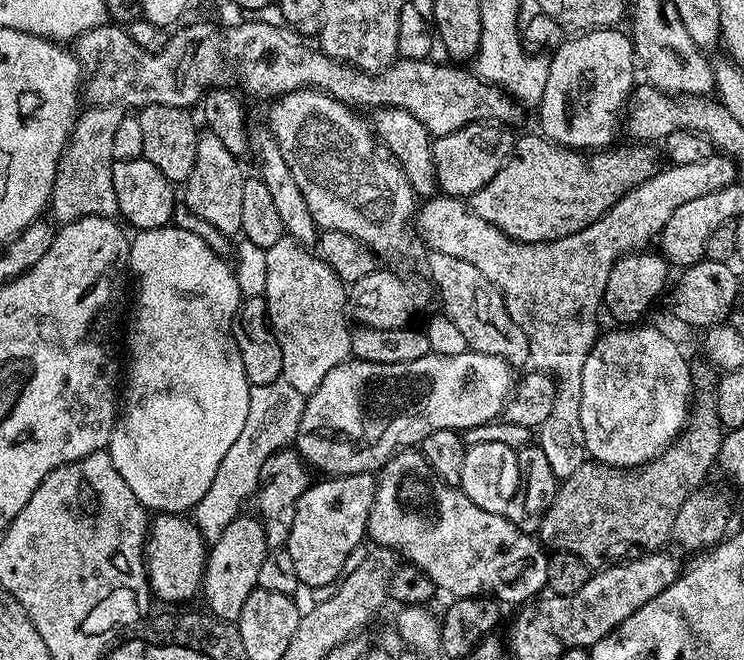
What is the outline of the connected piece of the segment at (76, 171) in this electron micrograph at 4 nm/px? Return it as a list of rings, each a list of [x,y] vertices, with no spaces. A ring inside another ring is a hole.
[[[101,103],[96,108],[88,108],[76,117],[72,133],[68,135],[68,145],[60,155],[58,170],[52,187],[50,216],[57,225],[63,226],[78,218],[87,216],[115,217],[118,213],[118,198],[114,198],[114,130],[118,130],[118,122],[122,115],[119,104]]]

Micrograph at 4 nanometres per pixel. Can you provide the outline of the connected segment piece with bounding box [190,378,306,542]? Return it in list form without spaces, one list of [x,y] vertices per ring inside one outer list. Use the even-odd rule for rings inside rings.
[[[282,378],[266,386],[252,385],[250,410],[246,414],[242,434],[238,434],[234,446],[230,446],[226,458],[222,458],[222,466],[218,466],[218,474],[214,474],[214,482],[210,482],[210,490],[202,494],[202,502],[198,502],[190,512],[196,529],[203,534],[205,541],[217,540],[222,530],[226,530],[226,526],[230,526],[230,522],[241,515],[243,508],[240,507],[255,497],[266,458],[295,441],[298,426],[302,422],[305,399],[303,394],[294,390],[294,386],[290,386]]]

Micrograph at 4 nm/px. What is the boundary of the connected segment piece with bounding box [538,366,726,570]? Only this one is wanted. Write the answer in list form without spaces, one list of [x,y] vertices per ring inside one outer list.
[[[697,367],[694,372],[694,395],[687,425],[665,452],[655,456],[648,464],[627,470],[611,468],[608,464],[600,464],[597,460],[588,458],[582,466],[578,466],[578,470],[574,470],[574,474],[559,481],[554,502],[550,502],[540,523],[538,539],[545,549],[569,552],[582,558],[582,562],[586,562],[589,569],[600,570],[613,562],[623,562],[653,550],[663,549],[669,543],[674,518],[678,518],[682,502],[689,500],[693,492],[705,487],[704,479],[717,463],[726,435],[716,413],[713,369],[703,367]]]

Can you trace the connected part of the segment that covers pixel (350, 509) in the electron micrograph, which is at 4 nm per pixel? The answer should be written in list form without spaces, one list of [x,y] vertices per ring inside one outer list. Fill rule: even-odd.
[[[370,472],[334,476],[321,481],[321,484],[309,483],[308,489],[298,498],[294,527],[290,530],[286,545],[305,589],[327,589],[341,579],[342,573],[349,567],[348,559],[352,551],[366,540],[368,519],[376,493],[377,477]]]

